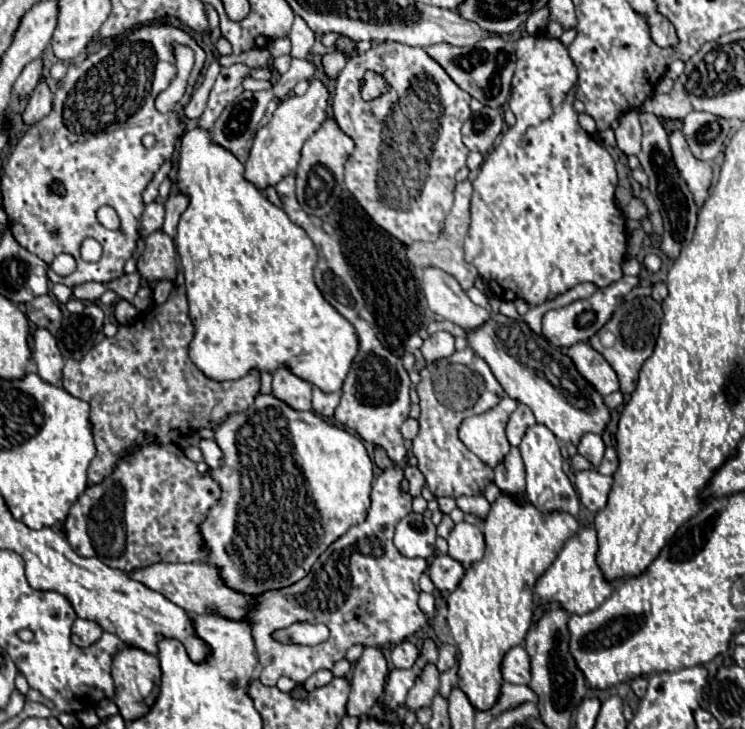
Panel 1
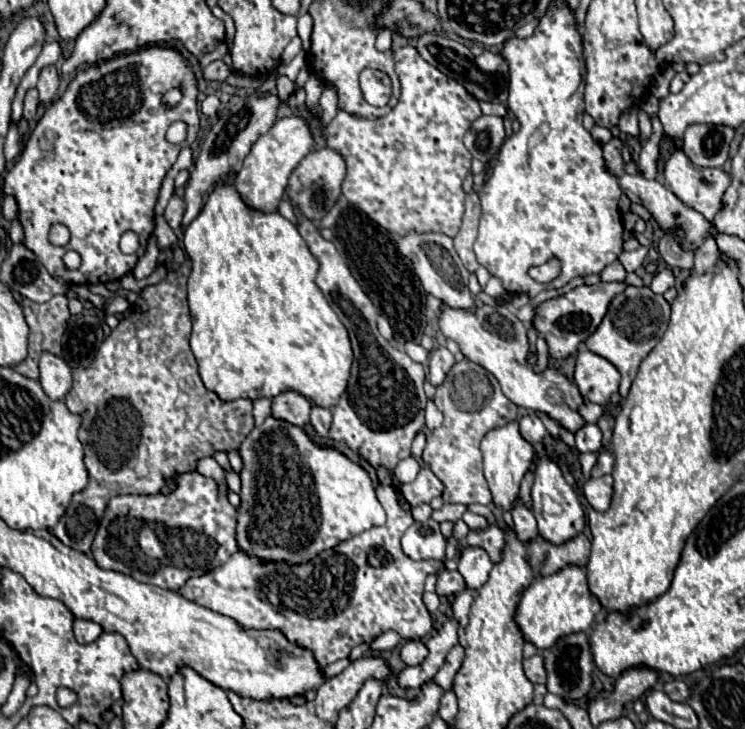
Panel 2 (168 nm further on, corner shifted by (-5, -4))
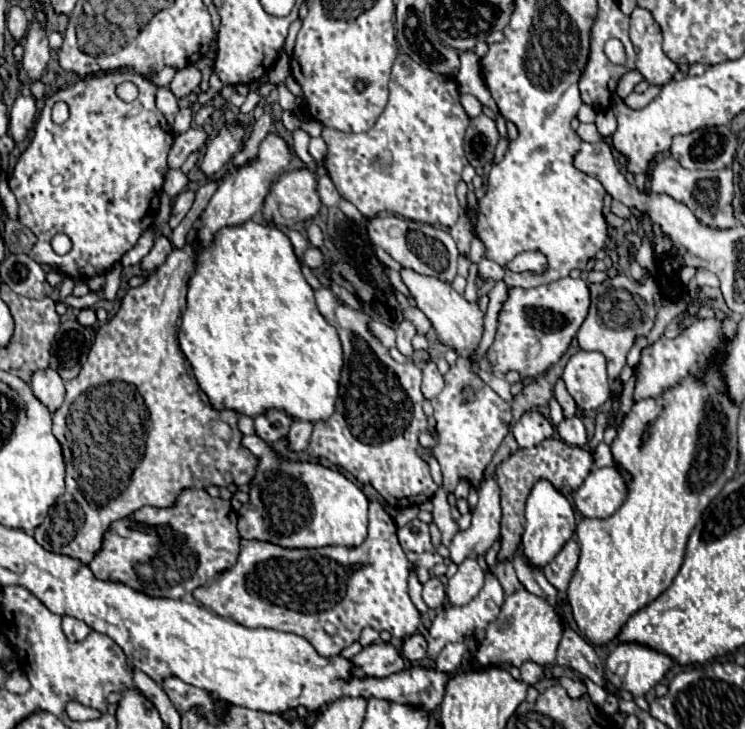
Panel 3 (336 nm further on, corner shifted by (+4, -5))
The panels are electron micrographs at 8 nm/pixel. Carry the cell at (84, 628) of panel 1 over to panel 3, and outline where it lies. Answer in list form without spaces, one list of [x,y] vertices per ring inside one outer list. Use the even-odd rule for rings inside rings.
[[[68,615],[62,617],[62,629],[70,641],[82,641],[90,633],[90,627],[84,621],[68,617]]]

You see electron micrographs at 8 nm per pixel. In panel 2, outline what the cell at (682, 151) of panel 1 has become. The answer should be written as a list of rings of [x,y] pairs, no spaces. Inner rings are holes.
[[[675,150],[671,154],[671,158],[665,164],[665,178],[673,190],[673,194],[689,208],[697,210],[699,214],[703,214],[707,220],[713,220],[713,216],[717,214],[717,210],[721,208],[721,196],[725,192],[725,188],[729,186],[729,174],[719,170],[719,168],[701,168],[697,164],[693,164],[683,150]]]

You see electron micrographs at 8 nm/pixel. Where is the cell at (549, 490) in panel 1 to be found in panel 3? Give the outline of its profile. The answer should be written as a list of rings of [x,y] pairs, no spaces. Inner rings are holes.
[[[538,481],[530,491],[530,497],[526,501],[526,521],[528,523],[522,535],[522,549],[524,549],[526,561],[538,569],[548,565],[556,557],[556,553],[564,547],[564,543],[574,535],[574,529],[576,529],[572,505],[548,481]]]

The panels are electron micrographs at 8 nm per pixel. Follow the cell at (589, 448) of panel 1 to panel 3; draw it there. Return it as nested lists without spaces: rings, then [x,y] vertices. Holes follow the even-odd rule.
[[[578,417],[562,419],[558,425],[558,433],[568,445],[576,445],[576,447],[586,445],[586,429]]]

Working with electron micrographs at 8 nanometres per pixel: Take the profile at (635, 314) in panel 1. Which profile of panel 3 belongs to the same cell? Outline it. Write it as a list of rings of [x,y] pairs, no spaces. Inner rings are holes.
[[[626,275],[608,277],[602,283],[588,283],[590,289],[590,313],[578,329],[578,343],[586,351],[600,351],[608,359],[608,377],[610,381],[618,379],[622,367],[626,365],[626,355],[634,345],[634,339],[640,335],[648,335],[656,309],[654,309],[654,293],[658,289],[656,283],[646,281],[640,287],[634,285]]]

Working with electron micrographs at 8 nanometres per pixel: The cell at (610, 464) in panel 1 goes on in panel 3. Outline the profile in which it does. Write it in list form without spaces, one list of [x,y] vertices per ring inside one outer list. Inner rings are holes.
[[[548,439],[548,441],[542,441],[540,445],[536,445],[534,449],[518,449],[492,471],[492,479],[500,487],[500,505],[502,505],[500,551],[496,557],[498,561],[512,561],[518,551],[518,543],[520,543],[520,537],[522,537],[524,525],[526,525],[524,505],[526,505],[526,499],[528,499],[534,483],[540,479],[546,479],[556,487],[556,491],[560,491],[562,495],[568,495],[570,487],[576,485],[576,481],[580,485],[584,481],[584,477],[588,477],[592,463],[594,463],[592,453],[588,449],[572,447],[562,441],[558,441],[552,447],[552,439]]]

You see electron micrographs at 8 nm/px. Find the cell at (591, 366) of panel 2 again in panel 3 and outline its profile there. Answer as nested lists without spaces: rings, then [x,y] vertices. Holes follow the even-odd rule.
[[[580,349],[574,353],[564,367],[562,379],[576,405],[584,411],[596,411],[612,395],[610,379],[606,375],[606,359],[598,351]]]

